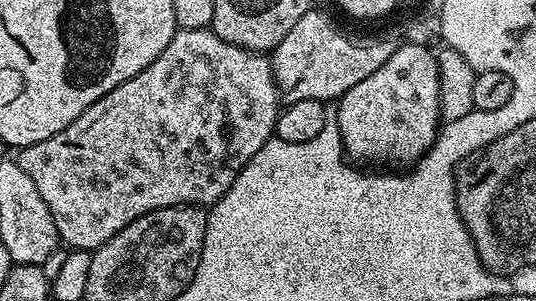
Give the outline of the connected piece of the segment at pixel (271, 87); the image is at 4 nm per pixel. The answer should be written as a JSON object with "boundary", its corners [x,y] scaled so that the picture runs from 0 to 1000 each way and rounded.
{"boundary":[[[334,96],[315,136],[315,150],[308,150],[300,189],[293,189],[269,236],[256,243],[256,256],[241,256],[241,269],[218,282],[218,296],[196,309],[196,322],[166,349],[166,362],[159,362],[159,375],[151,375],[144,402],[114,429],[114,442],[99,442],[99,455],[84,455],[84,468],[69,468],[69,482],[41,492],[34,505],[32,538],[39,561],[47,561],[47,575],[54,575],[62,615],[69,615],[69,641],[76,641],[84,681],[91,681],[91,708],[99,708],[112,797],[119,811],[127,807],[127,824],[172,837],[196,801],[203,801],[203,787],[233,761],[233,748],[256,734],[256,721],[280,701],[310,688],[392,691],[429,628],[461,538],[509,458],[522,365],[521,289],[513,276],[504,193],[496,179],[461,169],[427,136],[412,136],[412,123],[405,123],[392,96]]]}

